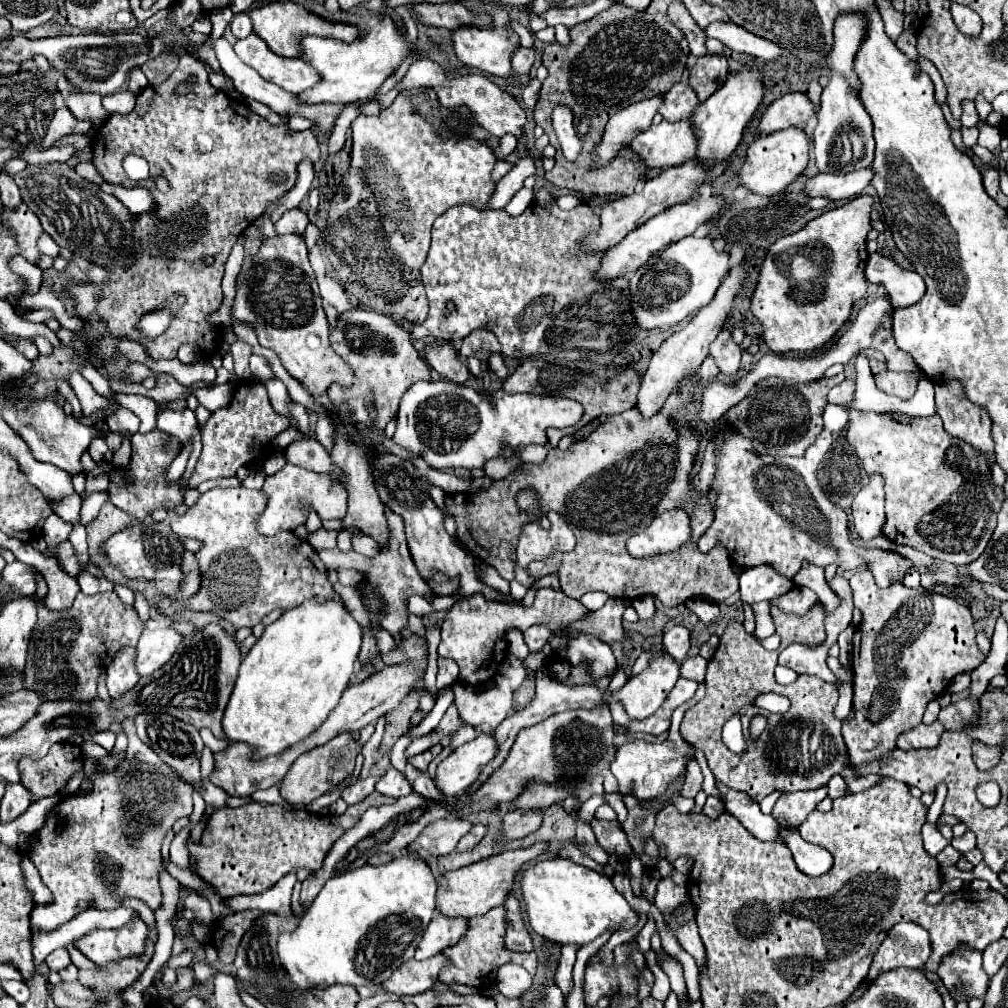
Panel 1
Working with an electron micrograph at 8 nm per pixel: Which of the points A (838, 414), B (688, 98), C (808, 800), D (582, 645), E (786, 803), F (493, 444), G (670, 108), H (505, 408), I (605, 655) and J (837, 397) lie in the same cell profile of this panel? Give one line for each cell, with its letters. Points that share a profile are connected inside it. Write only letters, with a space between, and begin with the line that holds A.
A
B G
C E
D I
F H
J

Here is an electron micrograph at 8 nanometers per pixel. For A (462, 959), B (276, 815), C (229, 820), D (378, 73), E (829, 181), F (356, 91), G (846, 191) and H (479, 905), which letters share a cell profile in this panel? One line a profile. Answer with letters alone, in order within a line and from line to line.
A
B C
D F
E G
H

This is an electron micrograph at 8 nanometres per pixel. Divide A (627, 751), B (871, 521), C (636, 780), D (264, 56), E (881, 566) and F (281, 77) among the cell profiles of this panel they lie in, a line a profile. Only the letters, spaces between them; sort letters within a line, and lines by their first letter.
A C
B
D F
E

